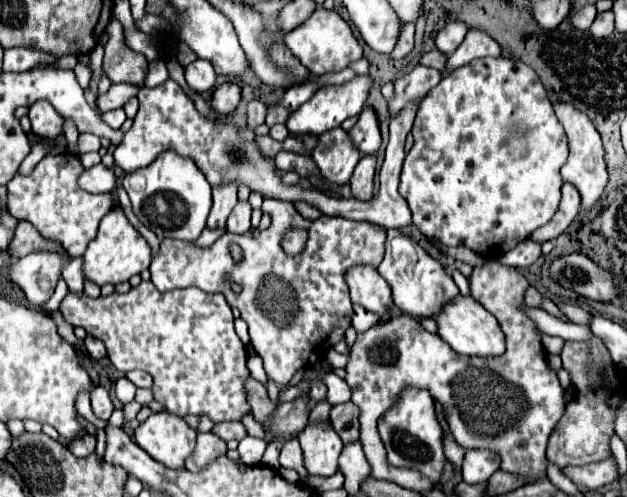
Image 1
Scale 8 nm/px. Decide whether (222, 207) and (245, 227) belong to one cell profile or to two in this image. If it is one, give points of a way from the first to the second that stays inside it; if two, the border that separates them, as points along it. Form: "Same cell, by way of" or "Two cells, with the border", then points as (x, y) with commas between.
Two cells, with the border (225, 231), (226, 222), (228, 221), (229, 215), (231, 215), (231, 213), (233, 212), (233, 209), (235, 208), (235, 205), (237, 205), (238, 201)

